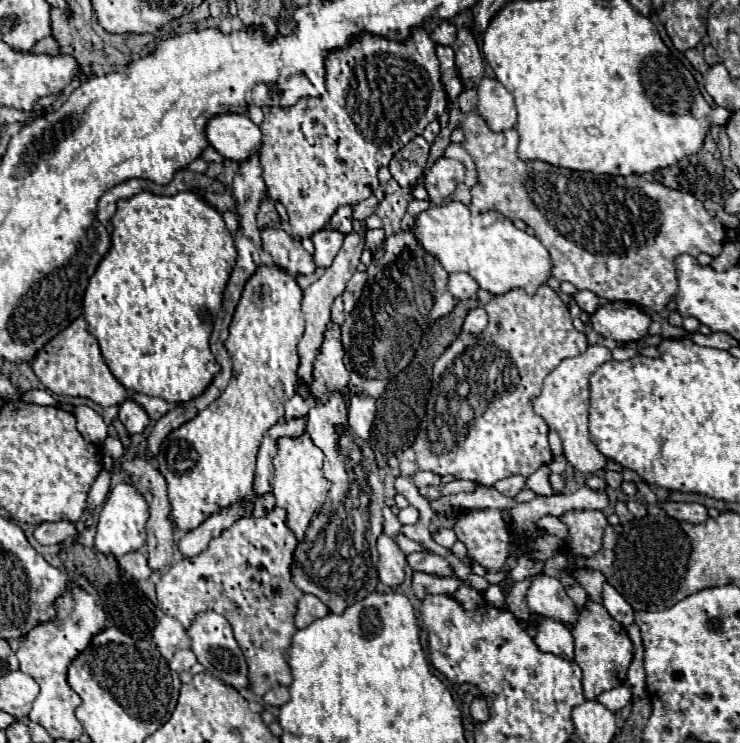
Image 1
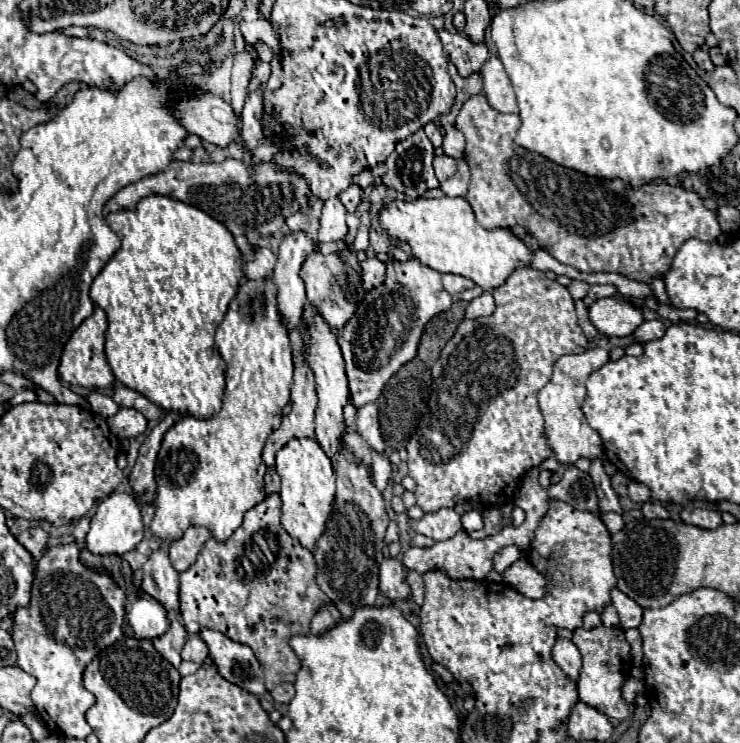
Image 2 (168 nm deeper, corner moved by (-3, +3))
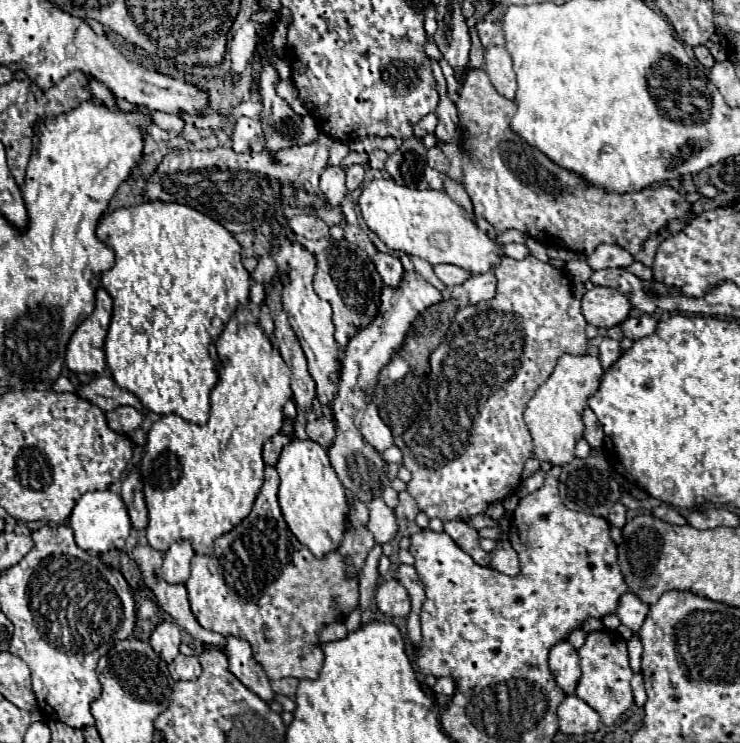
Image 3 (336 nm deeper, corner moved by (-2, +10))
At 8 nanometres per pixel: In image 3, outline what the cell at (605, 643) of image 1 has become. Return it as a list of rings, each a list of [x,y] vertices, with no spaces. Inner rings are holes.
[[[609,629],[591,631],[587,633],[585,643],[577,653],[581,657],[583,675],[579,679],[575,693],[599,713],[605,725],[613,725],[633,705],[633,693],[629,685],[633,671],[627,659],[627,643],[615,631],[609,631]]]

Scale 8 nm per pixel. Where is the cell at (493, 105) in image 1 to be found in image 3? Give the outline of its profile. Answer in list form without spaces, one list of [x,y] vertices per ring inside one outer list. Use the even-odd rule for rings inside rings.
[[[505,47],[485,49],[485,73],[489,75],[495,91],[507,99],[515,99],[517,83],[511,67],[511,57]]]

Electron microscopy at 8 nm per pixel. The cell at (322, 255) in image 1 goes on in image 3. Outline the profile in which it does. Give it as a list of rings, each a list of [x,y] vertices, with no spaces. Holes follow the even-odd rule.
[[[325,167],[321,173],[321,191],[331,205],[341,207],[347,189],[345,189],[345,171],[341,167]]]

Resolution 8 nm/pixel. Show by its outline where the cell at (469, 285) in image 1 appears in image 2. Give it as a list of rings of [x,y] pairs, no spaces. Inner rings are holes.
[[[442,274],[442,286],[448,294],[460,294],[468,288],[474,288],[474,282],[458,274]]]

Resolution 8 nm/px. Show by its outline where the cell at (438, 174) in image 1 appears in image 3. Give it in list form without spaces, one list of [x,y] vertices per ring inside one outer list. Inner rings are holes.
[[[431,147],[429,153],[427,153],[427,163],[437,169],[439,173],[447,173],[449,171],[449,159],[445,157],[445,153],[441,151],[441,147]]]

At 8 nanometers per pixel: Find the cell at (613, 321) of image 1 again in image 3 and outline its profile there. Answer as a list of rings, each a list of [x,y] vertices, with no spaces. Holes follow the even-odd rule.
[[[591,287],[581,301],[581,311],[587,323],[595,327],[615,327],[621,325],[631,313],[629,299],[617,289],[609,287]]]

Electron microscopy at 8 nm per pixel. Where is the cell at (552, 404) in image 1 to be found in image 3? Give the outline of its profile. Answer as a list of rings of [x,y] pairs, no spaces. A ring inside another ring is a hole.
[[[561,355],[557,359],[555,371],[551,377],[537,389],[535,397],[529,401],[525,409],[525,423],[531,431],[535,443],[535,457],[539,461],[551,461],[553,465],[565,465],[575,459],[575,443],[583,437],[583,411],[587,407],[587,399],[599,387],[601,377],[601,361],[593,355]]]

